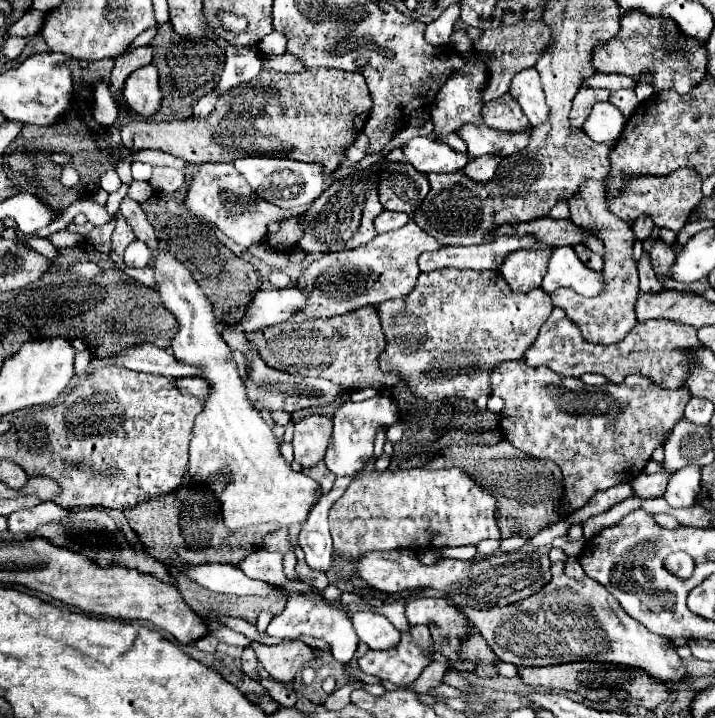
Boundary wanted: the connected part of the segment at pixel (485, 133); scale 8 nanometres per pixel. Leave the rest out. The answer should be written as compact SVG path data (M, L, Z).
M463 126L459 130L459 136L465 140L471 158L483 154L491 154L491 156L515 154L527 146L529 134L531 130L521 134L507 134L507 132L493 130L489 126Z

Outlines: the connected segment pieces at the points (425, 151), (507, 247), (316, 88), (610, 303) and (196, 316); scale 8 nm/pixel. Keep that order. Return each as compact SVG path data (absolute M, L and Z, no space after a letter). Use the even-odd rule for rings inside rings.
M417 136L403 146L403 154L407 162L421 174L451 174L459 172L467 162L467 154L459 154L447 144L433 140L429 136Z
M499 236L493 242L481 246L445 246L437 252L425 252L419 256L419 270L431 272L439 268L471 268L471 270L497 270L509 252L531 248L535 238L531 236Z
M141 46L129 50L125 56L119 56L111 76L109 76L109 92L113 100L119 104L119 134L123 138L123 146L129 150L161 150L183 158L193 164L203 162L233 162L235 158L243 156L273 156L273 158L291 158L301 162L323 162L323 170L339 168L343 162L343 150L363 132L367 122L367 114L371 110L371 96L367 90L367 82L361 74L343 72L343 70L303 70L301 74L283 74L275 70L261 70L253 80L243 82L231 90L227 90L215 104L213 112L207 118L187 118L187 120L173 120L173 122L153 122L151 124L133 124L125 122L127 108L123 102L123 82L131 72L137 68L151 64L153 48Z
M603 180L583 182L581 192L569 200L569 210L571 222L577 222L577 226L583 226L587 230L595 230L595 234L599 234L599 240L605 246L605 256L603 256L605 266L601 270L605 288L603 288L603 294L595 298L583 298L575 294L575 290L559 288L551 294L553 306L565 310L567 318L577 324L577 328L581 330L581 336L587 342L615 344L625 338L631 326L637 324L635 298L639 296L639 276L637 276L637 264L633 262L633 230L627 222L623 222L619 216L607 210Z
M159 248L149 268L155 274L161 304L177 318L177 334L171 340L173 356L183 364L201 368L199 376L209 382L209 396L203 412L197 414L189 444L191 478L207 484L215 492L223 504L225 524L233 530L263 522L281 526L303 524L321 498L321 486L313 478L295 472L285 462L271 426L247 400L233 352L217 332L211 300L203 294L191 272L169 250Z

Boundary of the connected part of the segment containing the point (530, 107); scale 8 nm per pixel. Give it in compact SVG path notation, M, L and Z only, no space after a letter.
M535 68L521 70L513 78L509 94L519 102L525 116L529 118L531 126L539 126L541 122L547 120L549 106L545 102L543 86L541 86L541 80L539 80L539 74L537 74Z

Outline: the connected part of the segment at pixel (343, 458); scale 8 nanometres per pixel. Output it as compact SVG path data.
M379 396L379 398L371 398L371 400L363 400L363 402L343 402L333 416L333 438L329 442L327 454L325 454L325 464L329 468L329 472L333 472L337 478L345 478L345 476L355 476L357 472L363 470L363 466L367 466L367 462L373 458L373 438L375 432L381 424L389 426L393 422L397 422L399 418L399 408L393 402L393 398L389 396Z

